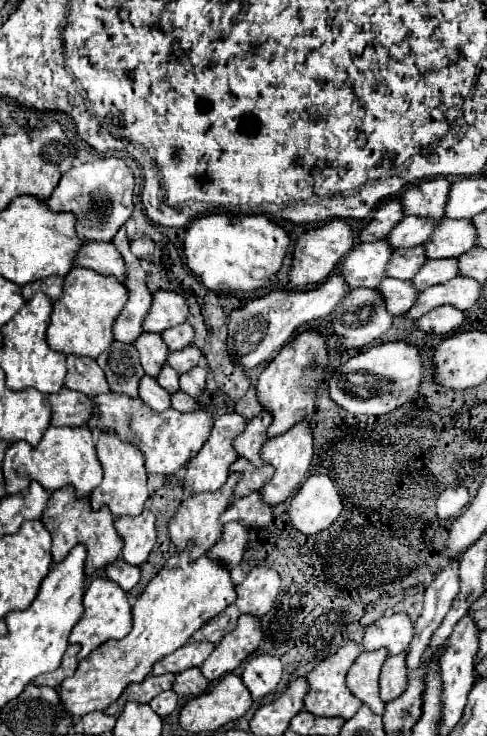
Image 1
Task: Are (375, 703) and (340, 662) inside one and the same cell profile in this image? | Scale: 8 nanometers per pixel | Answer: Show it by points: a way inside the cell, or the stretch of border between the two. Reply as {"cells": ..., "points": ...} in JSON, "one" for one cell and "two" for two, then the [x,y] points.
{"cells":"two","points":[[363,650],[362,654],[351,665],[346,676],[346,686],[363,704]]}

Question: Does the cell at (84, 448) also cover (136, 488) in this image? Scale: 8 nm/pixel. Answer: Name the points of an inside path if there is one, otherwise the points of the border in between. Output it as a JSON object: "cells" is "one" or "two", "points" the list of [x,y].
{"cells":"two","points":[[89,497],[89,495],[94,491],[94,488],[97,488],[102,483],[103,480],[102,464],[99,463],[98,455],[95,451],[95,432]]}

